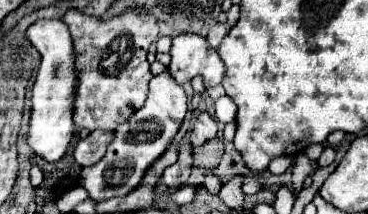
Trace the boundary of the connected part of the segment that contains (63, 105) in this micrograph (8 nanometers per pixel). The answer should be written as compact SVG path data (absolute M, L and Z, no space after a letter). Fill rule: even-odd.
M39 20L27 30L27 38L41 54L41 66L33 86L33 112L31 112L31 126L29 126L29 146L41 156L43 160L57 162L69 142L75 136L75 122L73 122L73 98L77 88L77 70L75 70L75 50L69 28L63 20Z

